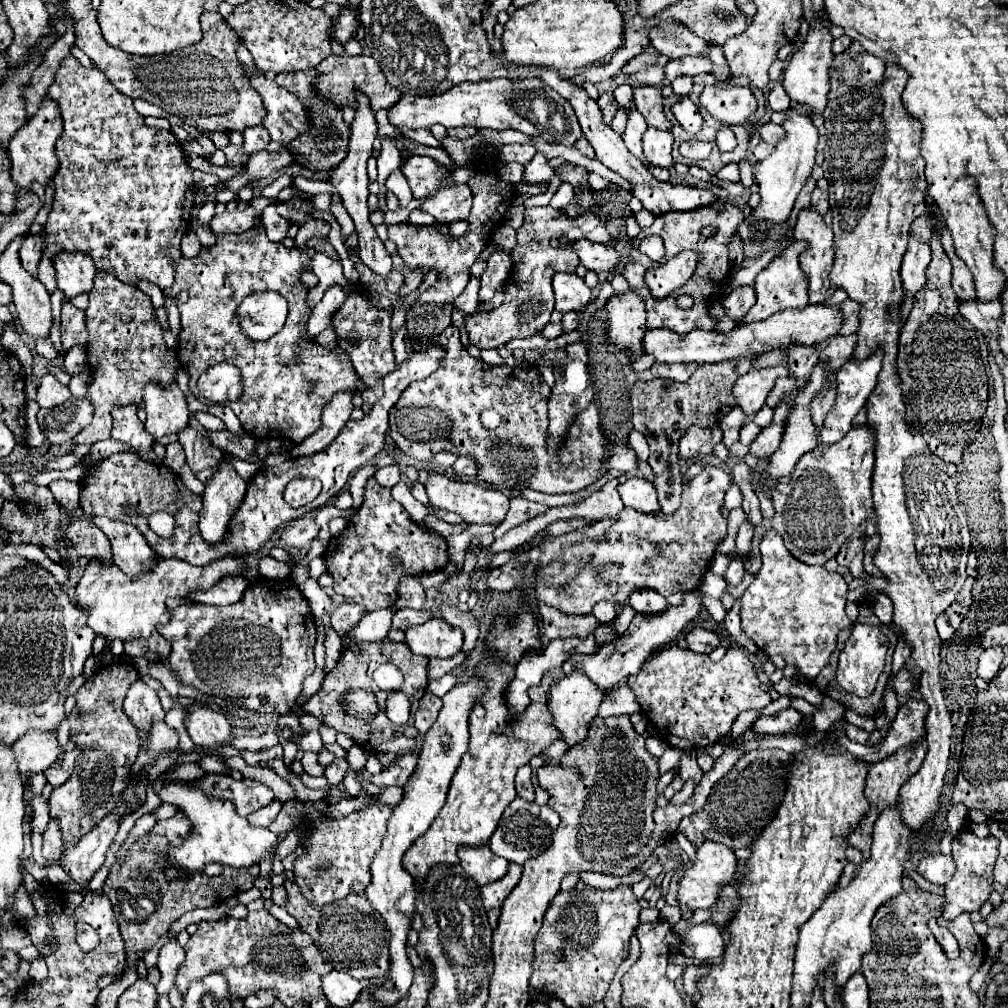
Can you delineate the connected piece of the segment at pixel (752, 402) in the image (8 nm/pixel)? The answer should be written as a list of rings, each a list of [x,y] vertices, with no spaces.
[[[776,366],[768,370],[750,370],[748,374],[740,376],[732,388],[736,406],[740,406],[746,416],[754,416],[764,406],[766,396],[774,386],[774,380],[780,376],[788,376],[786,366]]]

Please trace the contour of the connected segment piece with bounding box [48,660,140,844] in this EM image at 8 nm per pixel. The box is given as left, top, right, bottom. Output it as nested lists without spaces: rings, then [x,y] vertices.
[[[114,662],[110,666],[98,664],[94,678],[86,680],[86,684],[76,692],[78,714],[84,718],[84,728],[80,732],[72,732],[70,740],[84,754],[76,760],[72,778],[54,788],[50,794],[50,816],[58,820],[62,830],[62,842],[70,844],[88,834],[100,818],[108,816],[120,798],[120,792],[128,786],[130,768],[140,750],[140,736],[136,726],[122,712],[124,696],[132,682],[136,682],[138,672],[130,662]]]

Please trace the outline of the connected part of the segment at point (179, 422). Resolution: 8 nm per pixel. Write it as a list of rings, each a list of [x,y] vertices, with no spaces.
[[[176,378],[170,388],[164,388],[156,382],[146,384],[144,388],[144,408],[146,408],[146,430],[154,438],[168,434],[178,434],[188,426],[188,406],[184,392],[178,388]]]

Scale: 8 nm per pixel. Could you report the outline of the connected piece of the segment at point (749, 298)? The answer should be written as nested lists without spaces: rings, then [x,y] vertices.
[[[742,286],[742,288],[732,290],[732,294],[726,296],[722,306],[724,306],[728,318],[732,318],[734,322],[740,322],[754,304],[756,304],[754,288],[752,286]]]

